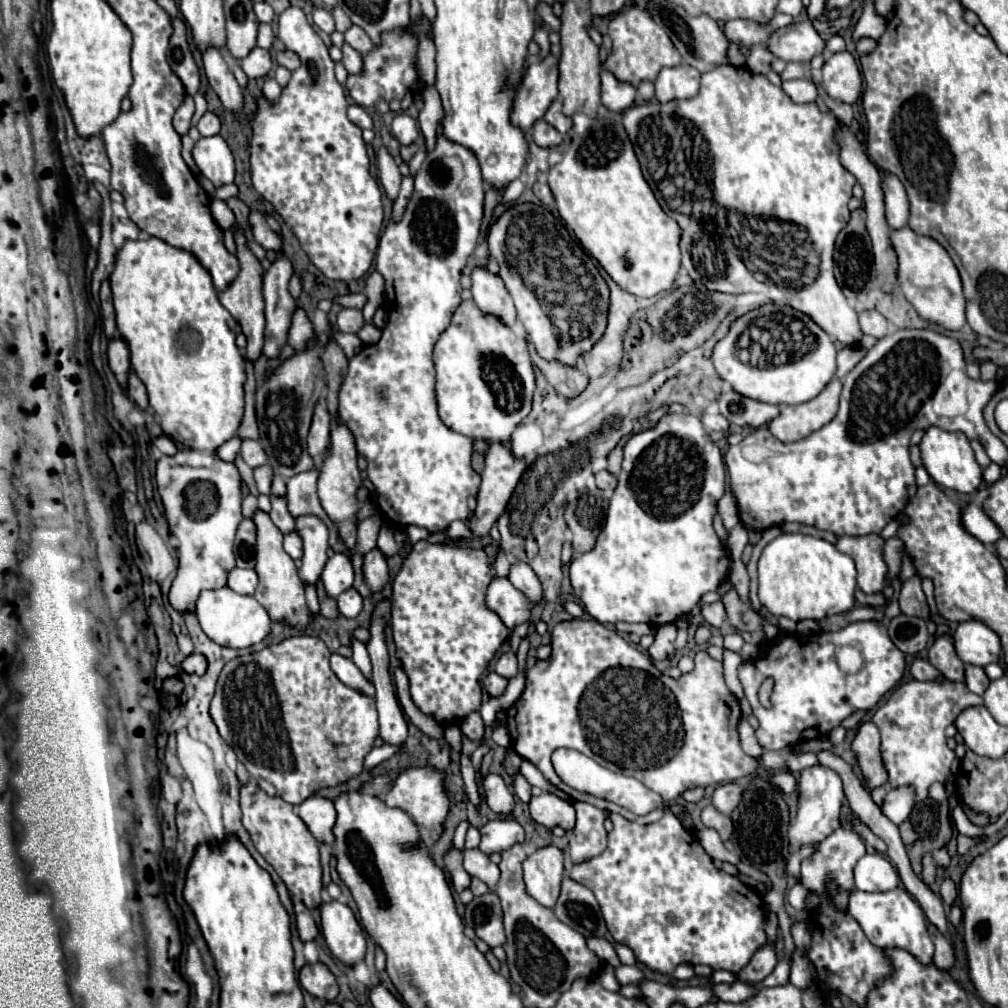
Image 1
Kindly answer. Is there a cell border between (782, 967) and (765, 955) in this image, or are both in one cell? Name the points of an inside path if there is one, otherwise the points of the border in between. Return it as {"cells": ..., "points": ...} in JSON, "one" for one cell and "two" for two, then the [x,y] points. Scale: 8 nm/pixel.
{"cells":"two","points":[[753,984],[758,983],[759,981],[763,981],[765,977],[768,977],[773,972],[773,969],[775,969],[775,967],[777,966],[778,961]]}

